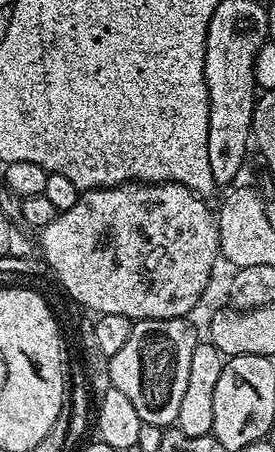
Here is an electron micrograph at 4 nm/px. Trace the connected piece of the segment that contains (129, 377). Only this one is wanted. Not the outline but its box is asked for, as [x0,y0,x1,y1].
[108,318,196,429]

